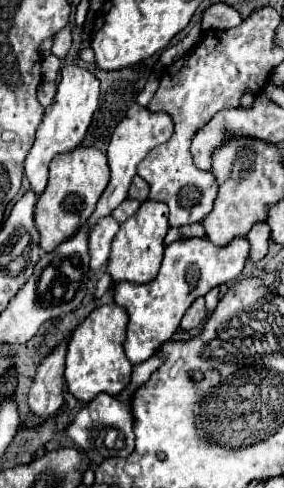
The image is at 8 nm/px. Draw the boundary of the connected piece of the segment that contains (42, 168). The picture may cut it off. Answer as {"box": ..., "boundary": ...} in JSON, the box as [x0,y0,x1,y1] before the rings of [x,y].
{"box":[25,65,99,195],"boundary":[[[79,65],[63,67],[61,83],[57,85],[57,93],[55,93],[55,101],[47,107],[43,123],[37,129],[33,149],[29,151],[25,159],[25,175],[31,183],[31,189],[35,189],[37,195],[43,193],[47,187],[47,173],[49,173],[51,159],[59,153],[67,153],[75,149],[83,141],[87,127],[91,125],[91,117],[97,109],[97,103],[99,103],[99,79]]]}

